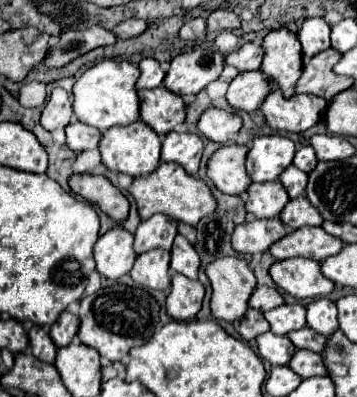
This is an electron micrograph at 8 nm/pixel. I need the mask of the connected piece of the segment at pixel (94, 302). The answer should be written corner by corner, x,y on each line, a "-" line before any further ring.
111,285
101,287
97,293
87,295
81,299
79,309
79,341
97,349
99,355
107,357
109,361
121,361
127,357
131,347
147,343
151,339
157,323
159,323
161,305
157,299
143,287
129,287
129,285

